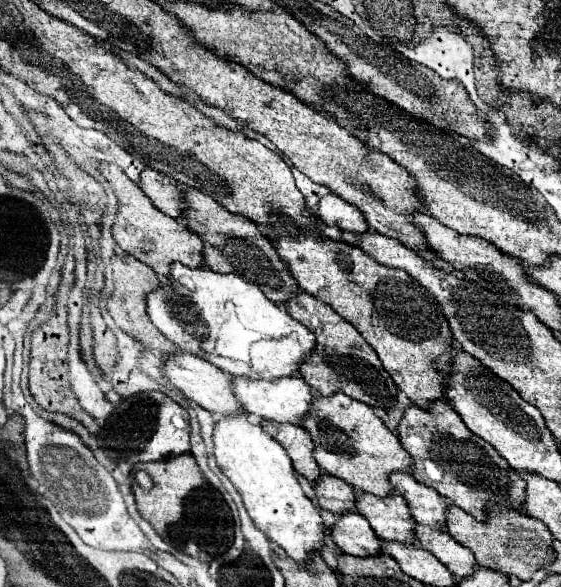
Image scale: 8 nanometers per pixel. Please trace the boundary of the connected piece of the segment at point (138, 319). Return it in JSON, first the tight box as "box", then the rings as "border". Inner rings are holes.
{"box":[105,254,175,352],"border":[[[113,254],[111,256],[111,266],[113,266],[113,282],[115,282],[115,288],[111,292],[111,296],[105,300],[105,306],[107,306],[107,312],[111,314],[111,318],[115,320],[115,324],[127,332],[129,336],[141,340],[143,344],[159,350],[159,352],[175,352],[173,350],[173,344],[151,324],[151,320],[147,320],[147,312],[145,312],[145,296],[149,290],[157,288],[159,280],[157,280],[157,274],[147,266],[143,264],[141,260],[133,258],[131,254]]]}

